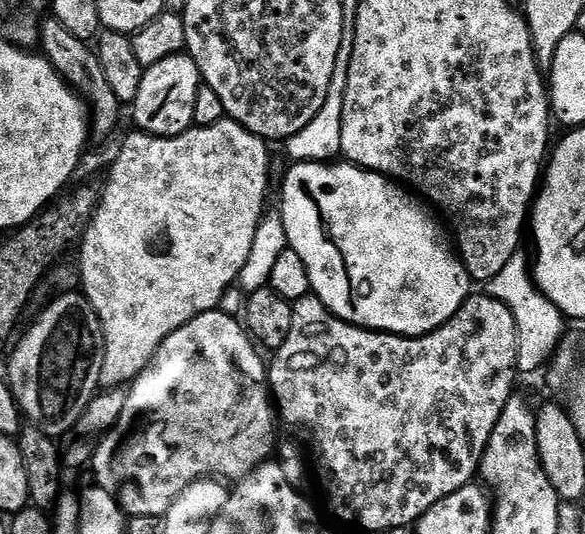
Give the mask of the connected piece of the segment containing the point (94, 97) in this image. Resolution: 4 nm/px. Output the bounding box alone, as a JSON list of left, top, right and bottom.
[40,16,120,134]

